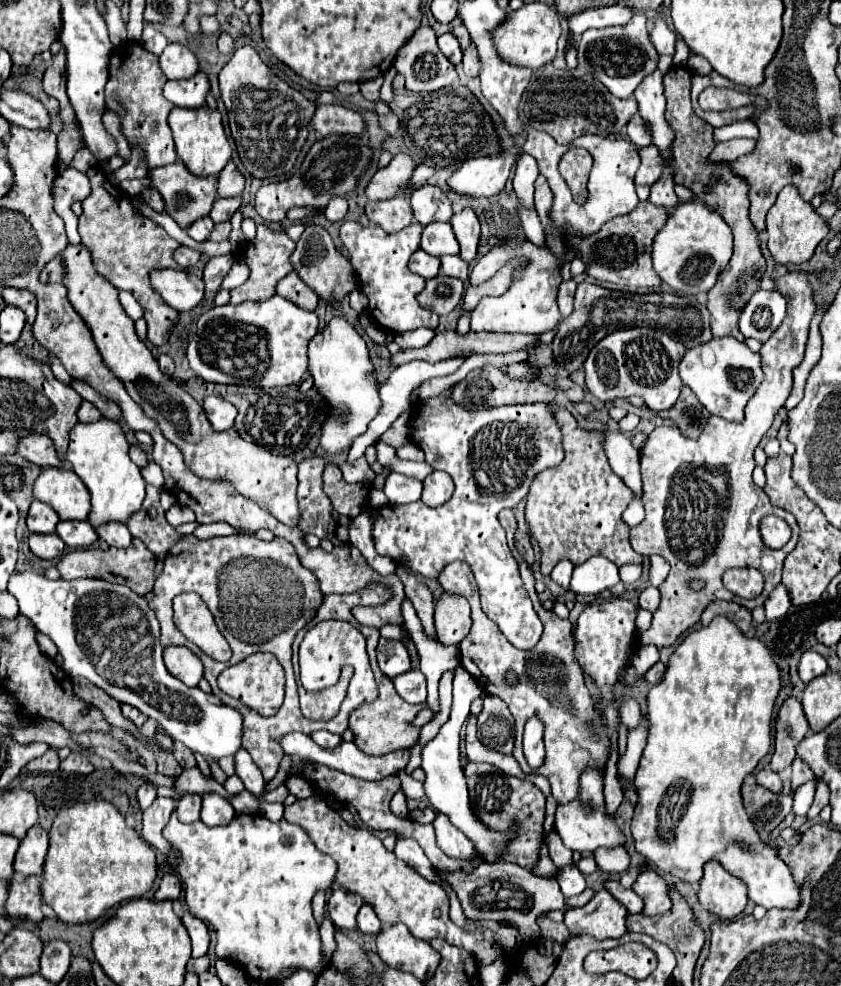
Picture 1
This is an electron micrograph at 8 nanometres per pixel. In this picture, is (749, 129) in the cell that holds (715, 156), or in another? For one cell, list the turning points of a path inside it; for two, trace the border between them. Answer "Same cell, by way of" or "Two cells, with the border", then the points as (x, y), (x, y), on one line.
Two cells, with the border (716, 143), (726, 142), (728, 140), (738, 138), (756, 139)

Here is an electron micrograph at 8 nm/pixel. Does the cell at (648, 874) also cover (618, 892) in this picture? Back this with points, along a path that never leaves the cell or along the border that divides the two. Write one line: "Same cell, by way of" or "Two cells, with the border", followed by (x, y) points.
Two cells, with the border (632, 887), (632, 890), (634, 890), (634, 892), (636, 892), (638, 896), (641, 896), (645, 900), (645, 908), (643, 913)

